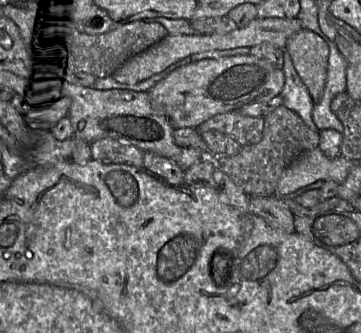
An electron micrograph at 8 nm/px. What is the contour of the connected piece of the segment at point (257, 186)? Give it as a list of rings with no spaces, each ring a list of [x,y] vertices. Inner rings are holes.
[[[283,105],[278,106],[263,118],[263,136],[259,143],[241,147],[234,156],[214,156],[211,154],[215,168],[228,175],[248,196],[276,196],[276,187],[284,170],[299,156],[313,150],[319,144],[320,131],[312,131],[297,113]]]

